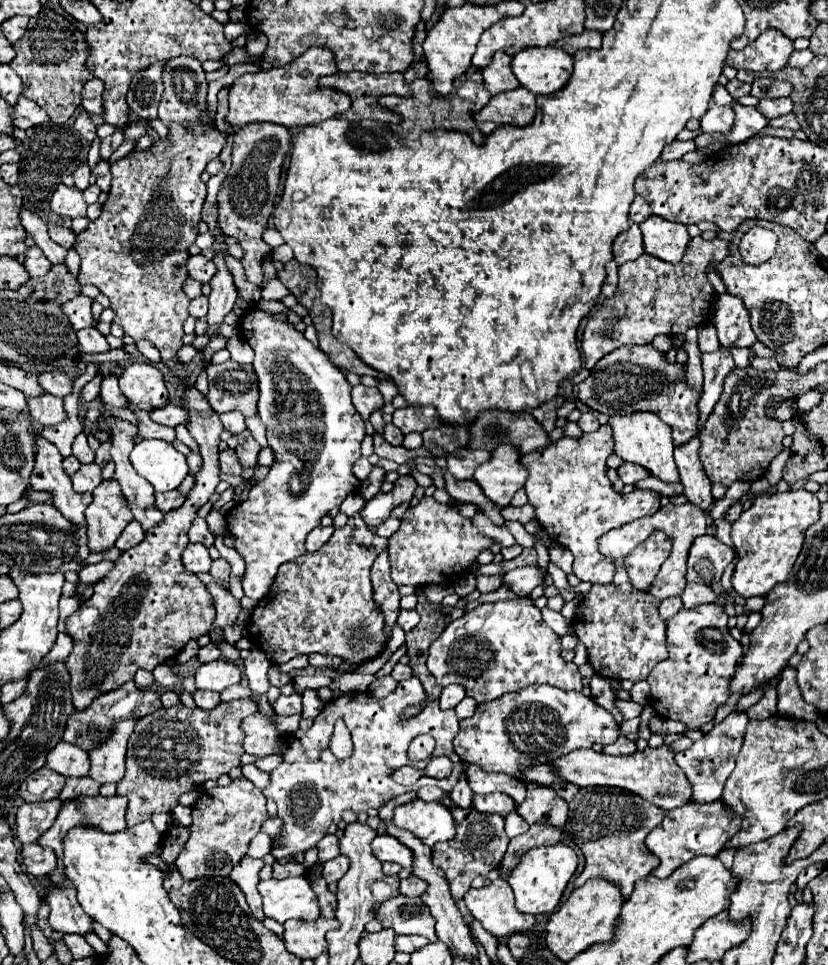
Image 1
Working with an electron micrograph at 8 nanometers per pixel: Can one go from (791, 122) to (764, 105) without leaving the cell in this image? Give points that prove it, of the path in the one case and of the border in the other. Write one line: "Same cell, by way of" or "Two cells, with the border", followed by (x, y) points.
Two cells, with the border (768, 120), (775, 120), (776, 118), (787, 116), (789, 113), (793, 112)

